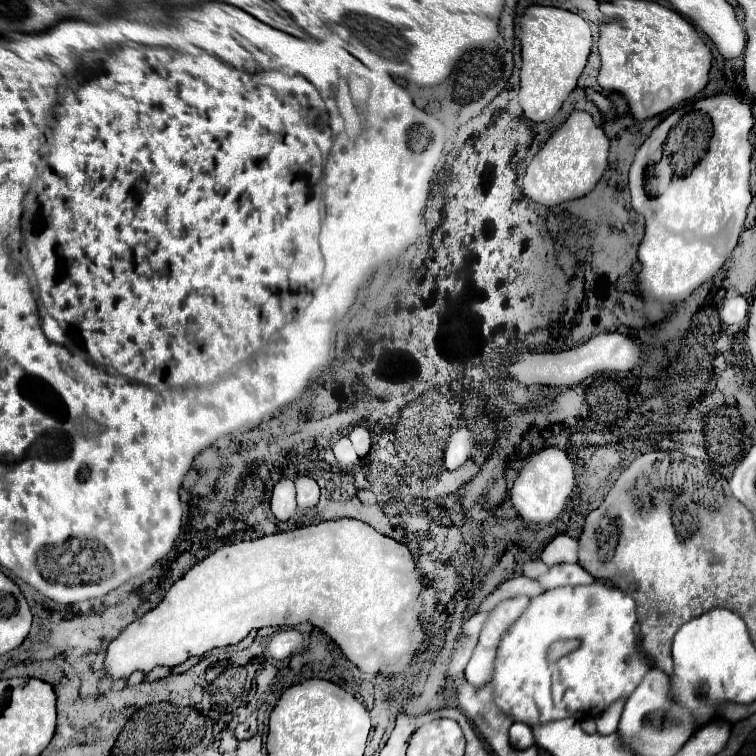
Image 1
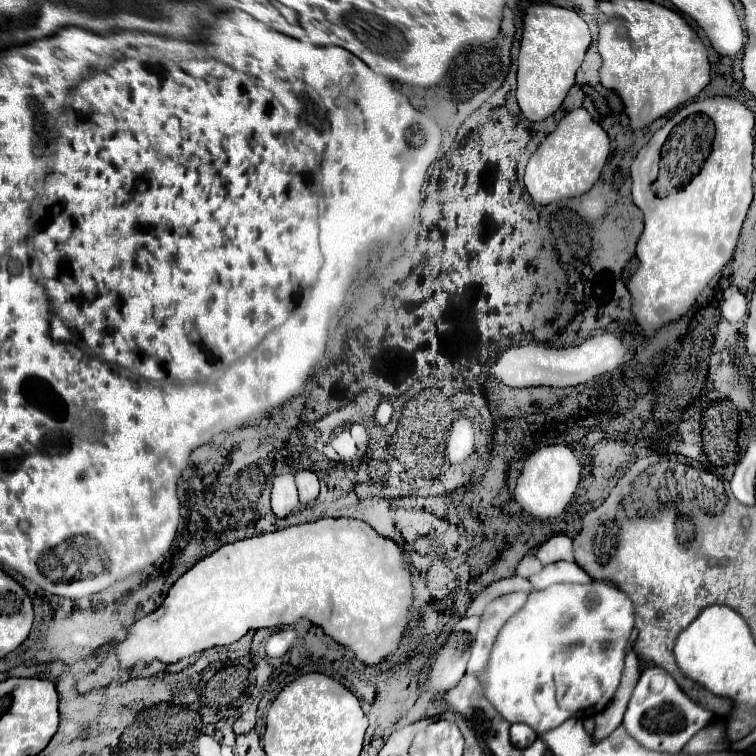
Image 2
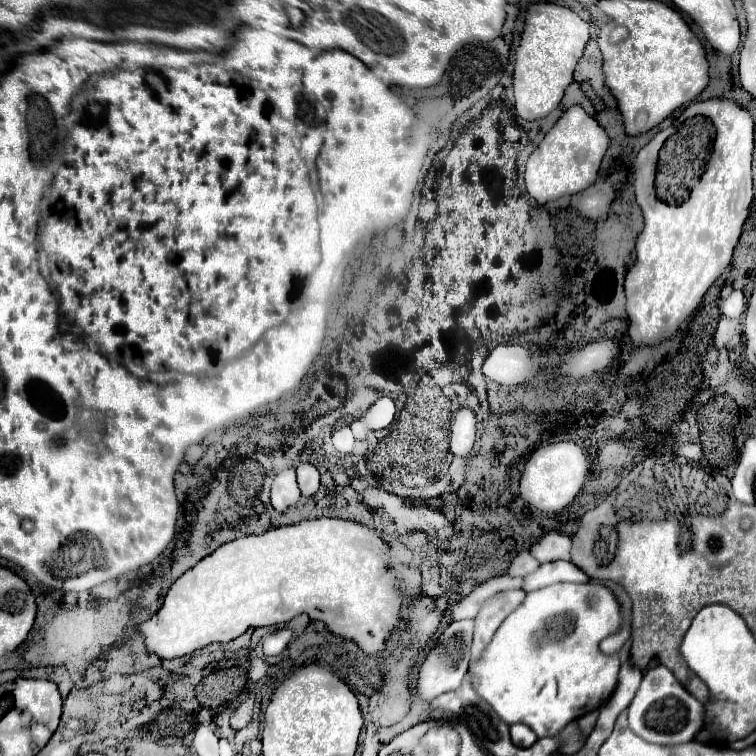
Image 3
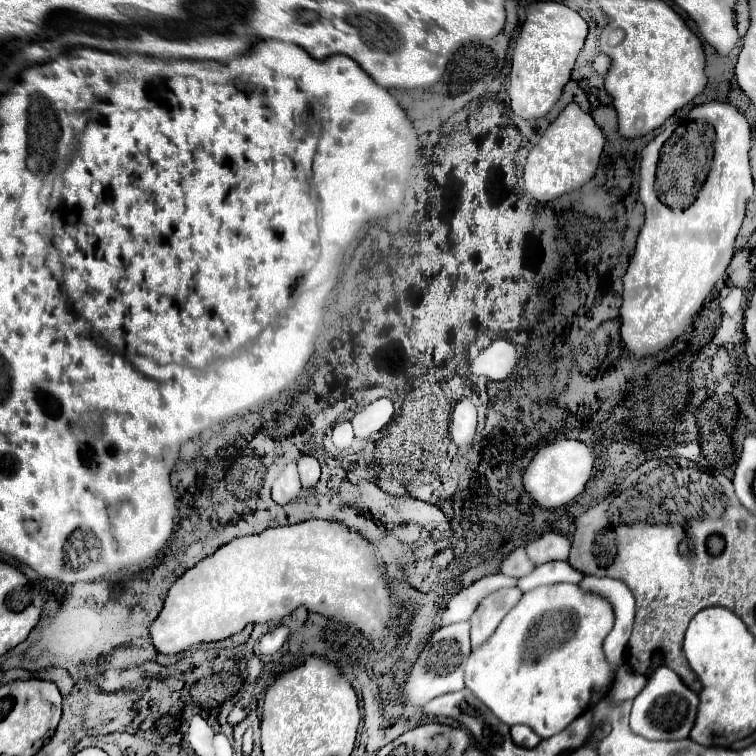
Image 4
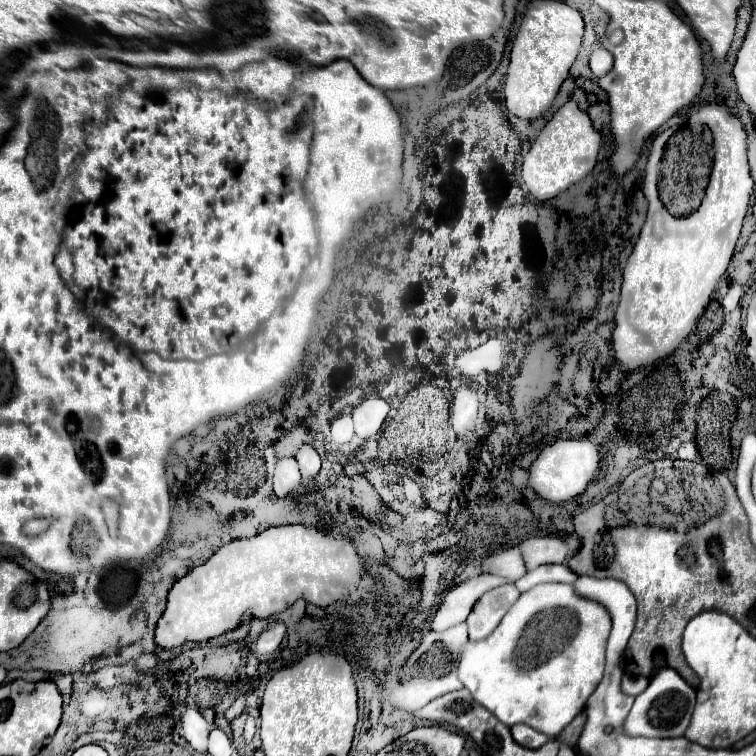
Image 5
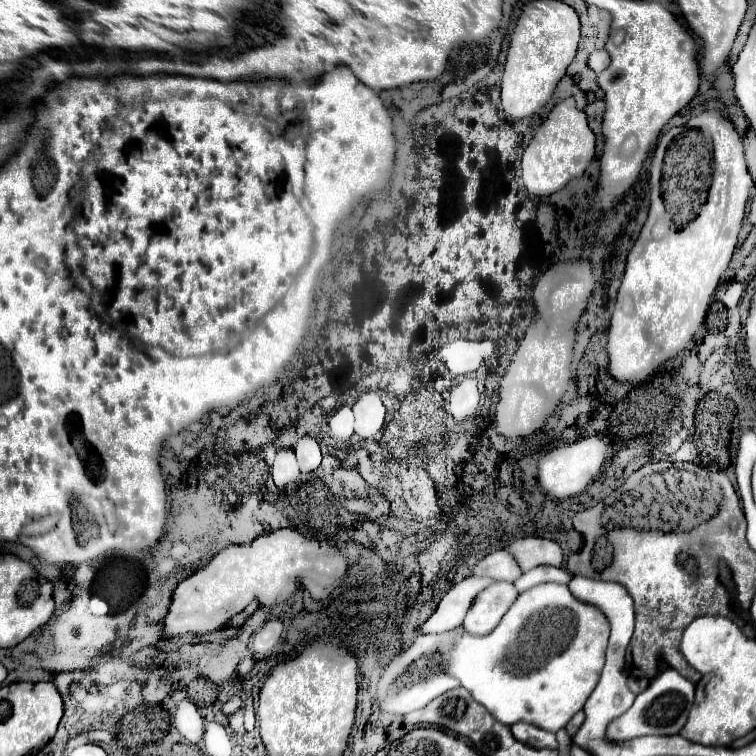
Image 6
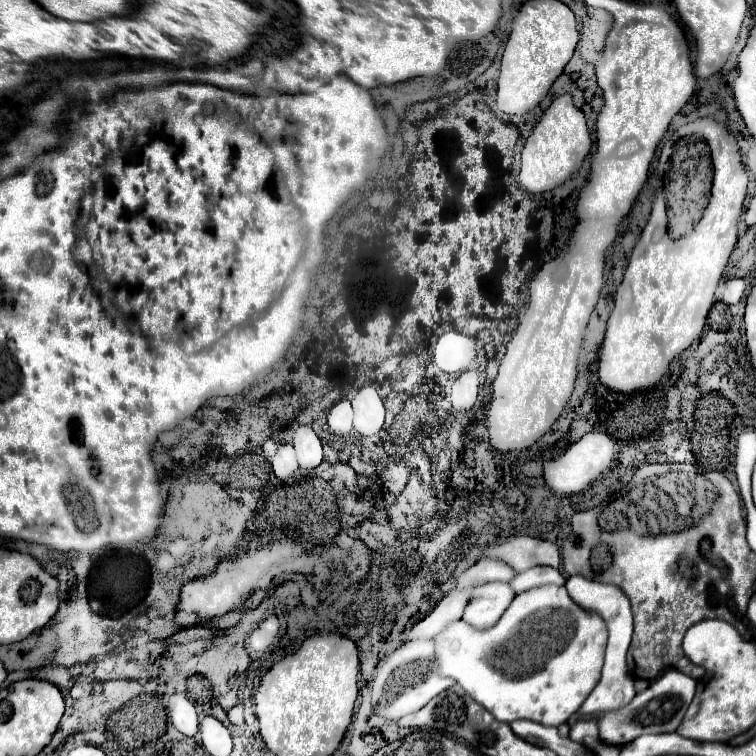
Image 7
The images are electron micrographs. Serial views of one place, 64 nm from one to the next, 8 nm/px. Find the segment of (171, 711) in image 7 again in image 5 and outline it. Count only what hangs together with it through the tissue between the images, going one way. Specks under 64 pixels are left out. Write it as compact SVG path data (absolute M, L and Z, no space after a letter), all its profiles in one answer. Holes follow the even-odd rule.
M184 706L182 714L180 714L180 724L182 724L182 732L184 732L186 742L192 748L196 748L198 752L206 752L210 726L202 718L202 714L194 706Z

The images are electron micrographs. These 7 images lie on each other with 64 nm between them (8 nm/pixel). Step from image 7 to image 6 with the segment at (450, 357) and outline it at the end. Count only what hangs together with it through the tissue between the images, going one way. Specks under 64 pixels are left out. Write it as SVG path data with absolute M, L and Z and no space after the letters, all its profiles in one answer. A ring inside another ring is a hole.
M463 338L448 339L441 343L437 349L425 357L437 357L444 363L446 369L455 375L465 375L468 373L476 372L482 363L485 363L482 358L478 358L478 344ZM476 368L476 370L472 370Z

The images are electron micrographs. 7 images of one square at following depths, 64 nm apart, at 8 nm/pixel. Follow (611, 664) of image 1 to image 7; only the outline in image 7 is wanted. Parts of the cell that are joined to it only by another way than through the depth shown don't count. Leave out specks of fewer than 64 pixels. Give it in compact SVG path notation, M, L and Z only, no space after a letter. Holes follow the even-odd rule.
M540 586L518 594L496 626L476 630L464 620L456 620L434 636L436 666L442 676L456 680L478 704L482 704L500 722L520 718L546 726L566 722L600 682L608 630L598 614L590 614L576 606L564 586Z

